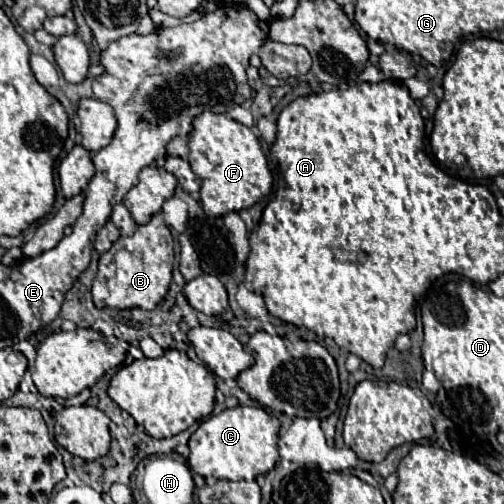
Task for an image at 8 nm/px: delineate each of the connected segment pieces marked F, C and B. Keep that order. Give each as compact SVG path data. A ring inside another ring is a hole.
M206 111L194 119L188 147L190 167L200 179L200 201L206 215L222 217L230 211L248 209L272 191L272 173L260 141L242 123Z
M232 407L220 415L210 415L190 437L188 465L202 477L252 481L262 473L276 467L278 461L278 429L280 421L266 413L262 407Z
M156 213L150 223L140 225L132 237L120 237L110 251L100 257L98 273L92 281L94 305L112 309L154 309L164 299L172 283L176 260L172 247L172 235L160 213Z

